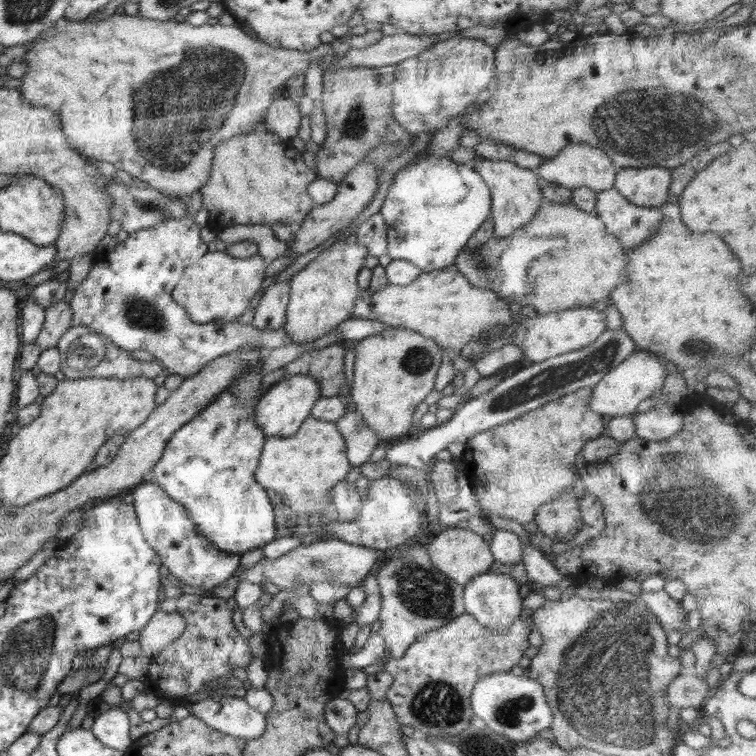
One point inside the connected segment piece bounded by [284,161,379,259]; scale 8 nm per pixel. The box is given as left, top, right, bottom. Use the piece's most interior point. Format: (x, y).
(355, 191)

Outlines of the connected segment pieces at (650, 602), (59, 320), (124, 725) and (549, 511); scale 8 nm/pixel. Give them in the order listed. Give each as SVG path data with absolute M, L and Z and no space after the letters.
M664 589L649 593L641 593L639 598L650 609L657 621L668 633L676 629L680 634L687 633L687 612L682 608L681 601L672 598Z
M59 301L45 310L44 324L35 344L41 351L56 347L60 338L72 325L72 310L65 301Z
M126 706L110 708L95 718L90 729L94 736L112 749L125 751L133 741Z
M562 494L559 498L542 504L538 507L535 523L557 544L571 541L584 525L578 501L571 495Z

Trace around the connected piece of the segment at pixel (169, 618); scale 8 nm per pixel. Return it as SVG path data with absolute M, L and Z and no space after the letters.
M158 608L146 626L139 630L137 641L141 654L147 657L157 655L184 632L186 625L180 613L169 608Z

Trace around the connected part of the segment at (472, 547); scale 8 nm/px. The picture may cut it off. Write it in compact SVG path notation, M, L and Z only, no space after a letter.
M454 527L445 529L436 535L434 542L427 545L428 558L441 573L452 578L458 584L465 585L477 574L485 573L495 562L492 557L489 542L482 535L474 533L469 528Z

